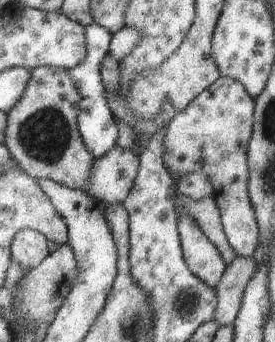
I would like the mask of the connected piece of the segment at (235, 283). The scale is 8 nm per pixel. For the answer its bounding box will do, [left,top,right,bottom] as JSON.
[215,256,257,326]

